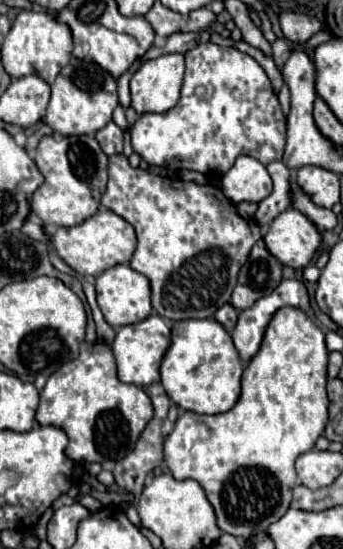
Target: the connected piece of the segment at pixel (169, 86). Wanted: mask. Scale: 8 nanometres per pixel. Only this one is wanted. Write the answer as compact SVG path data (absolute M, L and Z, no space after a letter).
M165 53L149 59L131 77L131 107L143 113L165 113L179 101L179 89L185 75L181 53Z

